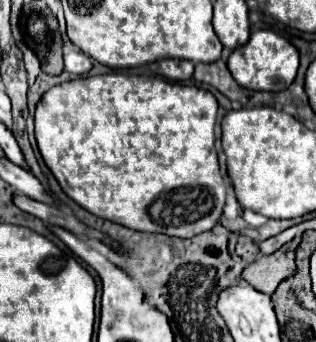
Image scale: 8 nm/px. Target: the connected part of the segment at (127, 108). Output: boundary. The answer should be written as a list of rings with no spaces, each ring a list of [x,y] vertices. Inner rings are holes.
[[[122,73],[80,77],[42,95],[34,119],[36,141],[62,191],[92,215],[136,231],[194,237],[212,229],[226,205],[226,185],[214,147],[216,111],[214,95],[194,85]]]

